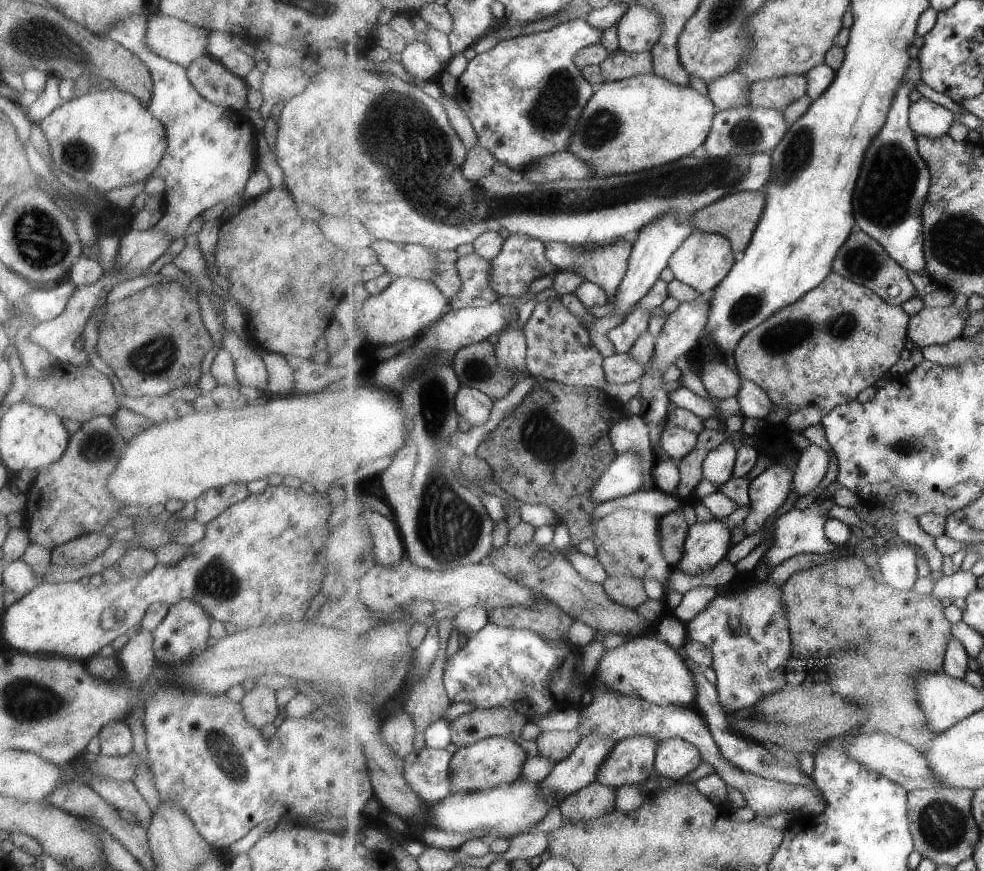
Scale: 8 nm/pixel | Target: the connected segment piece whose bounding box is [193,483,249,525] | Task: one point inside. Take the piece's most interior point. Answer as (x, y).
(212, 502)

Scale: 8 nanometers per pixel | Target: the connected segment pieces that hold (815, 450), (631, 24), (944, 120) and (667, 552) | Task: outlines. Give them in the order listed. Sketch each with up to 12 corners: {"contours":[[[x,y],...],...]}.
{"contours":[[[813,442],[793,472],[793,491],[809,494],[825,477],[831,453]],[[633,4],[618,22],[619,50],[652,51],[664,16]],[[922,97],[912,103],[917,136],[942,137],[956,122],[949,108]],[[683,509],[660,519],[662,549],[677,568],[690,532]]]}

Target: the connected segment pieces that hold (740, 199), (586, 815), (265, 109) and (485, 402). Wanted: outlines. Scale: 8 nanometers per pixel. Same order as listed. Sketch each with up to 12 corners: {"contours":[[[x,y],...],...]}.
{"contours":[[[741,191],[695,211],[694,228],[724,235],[738,258],[754,238],[767,194]],[[599,781],[564,796],[563,822],[601,818],[617,790]],[[267,67],[260,94],[265,119],[277,102],[302,93],[311,74],[295,67]],[[463,386],[456,396],[460,418],[475,426],[491,418],[493,402]]]}

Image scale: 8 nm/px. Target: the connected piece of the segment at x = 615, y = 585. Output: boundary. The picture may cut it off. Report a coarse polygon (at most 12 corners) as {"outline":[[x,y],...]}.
{"outline":[[607,577],[615,602],[635,609],[648,600],[641,577]]}

